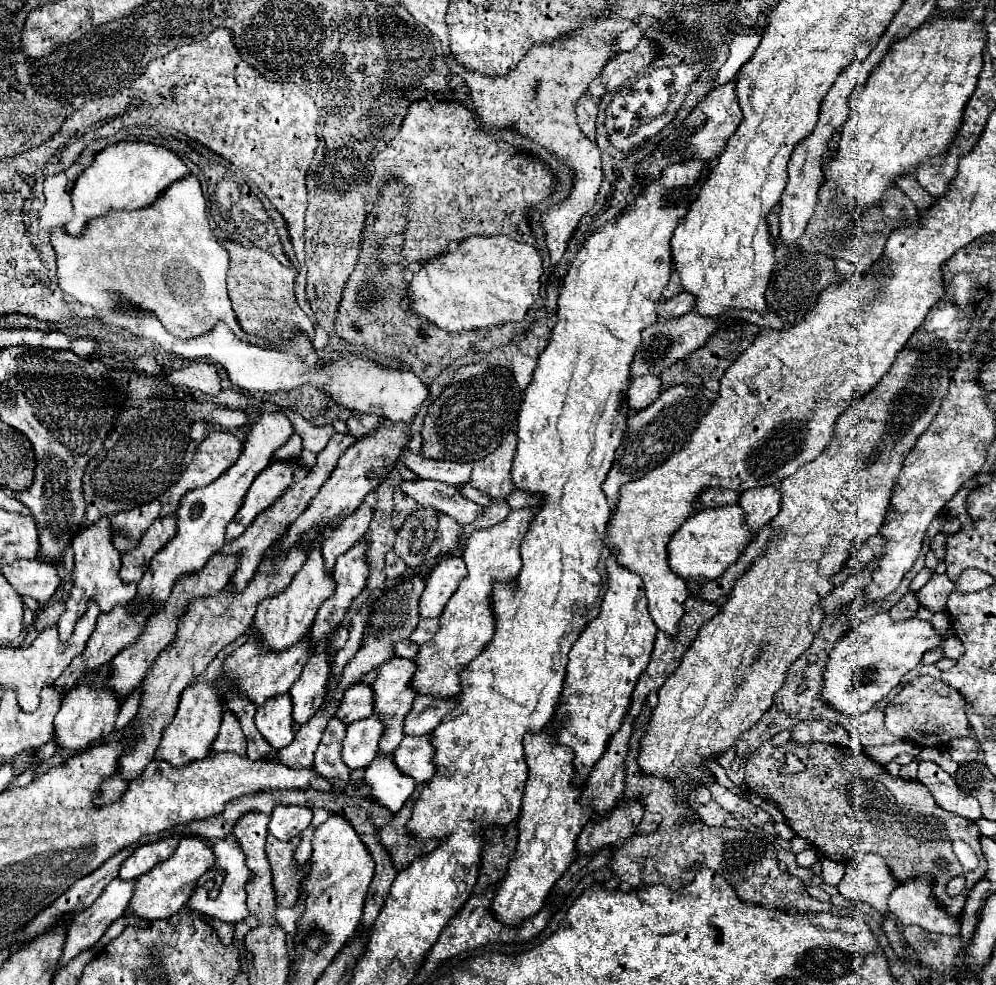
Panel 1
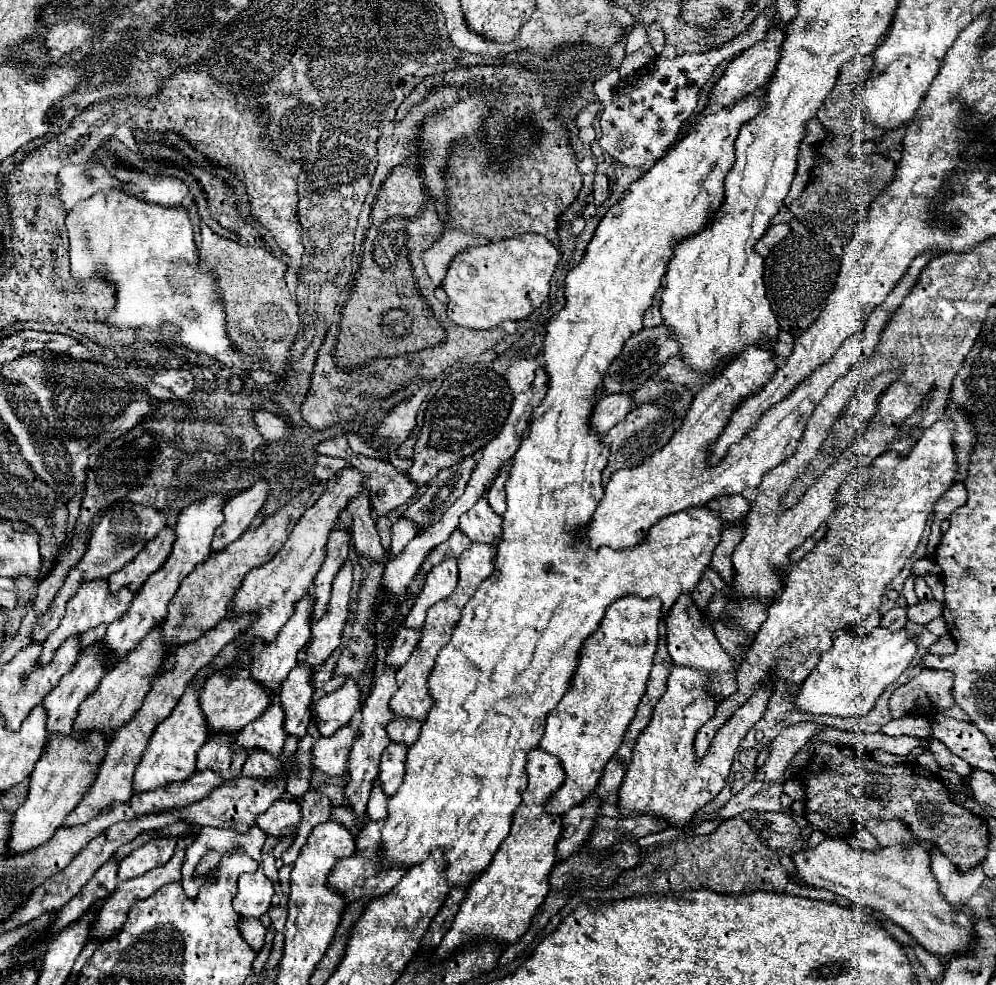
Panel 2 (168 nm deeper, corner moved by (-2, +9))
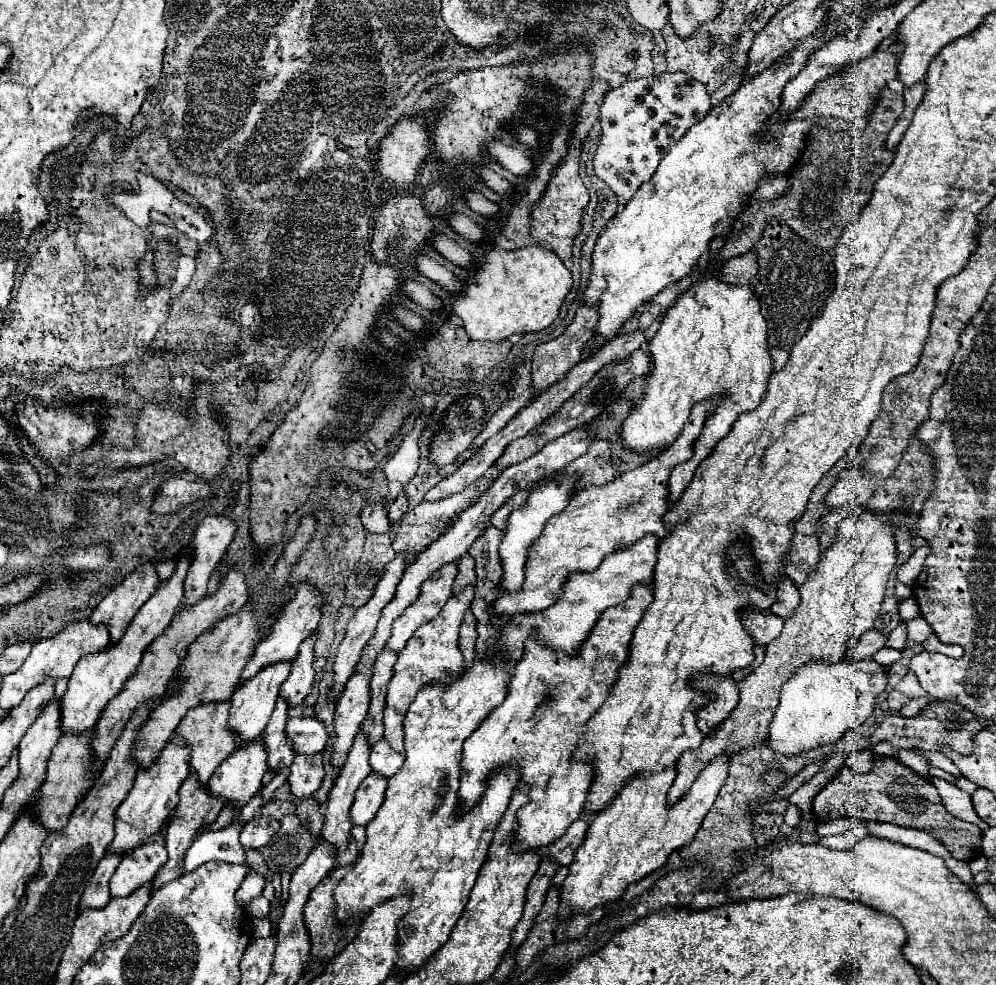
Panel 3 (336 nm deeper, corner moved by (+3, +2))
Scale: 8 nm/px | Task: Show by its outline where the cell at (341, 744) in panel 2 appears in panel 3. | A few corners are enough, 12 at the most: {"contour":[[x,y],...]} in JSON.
{"contour":[[322,752],[296,756],[290,788],[298,798],[312,796],[324,780]]}

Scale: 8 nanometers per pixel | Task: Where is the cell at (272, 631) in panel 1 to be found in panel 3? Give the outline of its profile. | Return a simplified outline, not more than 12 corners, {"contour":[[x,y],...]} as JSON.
{"contour":[[292,662],[270,664],[230,698],[240,746],[264,732]]}

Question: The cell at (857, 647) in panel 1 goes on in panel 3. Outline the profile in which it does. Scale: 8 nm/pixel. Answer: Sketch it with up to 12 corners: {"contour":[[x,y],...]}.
{"contour":[[812,660],[780,690],[772,750],[836,742],[872,714],[888,666]]}

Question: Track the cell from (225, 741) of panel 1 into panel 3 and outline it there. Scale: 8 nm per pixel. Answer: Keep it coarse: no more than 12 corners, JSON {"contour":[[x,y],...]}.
{"contour":[[188,776],[166,828],[168,862],[154,890],[182,876],[182,860],[198,828],[222,810],[204,784]]}

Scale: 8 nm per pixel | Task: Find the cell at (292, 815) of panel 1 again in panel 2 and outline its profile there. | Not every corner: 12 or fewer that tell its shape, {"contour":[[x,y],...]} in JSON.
{"contour":[[275,801],[257,817],[257,827],[273,837],[291,835],[301,807]]}

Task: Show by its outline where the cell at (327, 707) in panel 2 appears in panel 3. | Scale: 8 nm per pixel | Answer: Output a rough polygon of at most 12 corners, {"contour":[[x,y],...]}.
{"contour":[[316,716],[290,718],[286,732],[298,754],[318,754],[330,738]]}

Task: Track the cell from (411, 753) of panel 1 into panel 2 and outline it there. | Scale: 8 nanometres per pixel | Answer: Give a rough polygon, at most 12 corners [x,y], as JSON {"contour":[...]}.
{"contour":[[387,745],[377,781],[385,795],[403,783],[403,745]]}

